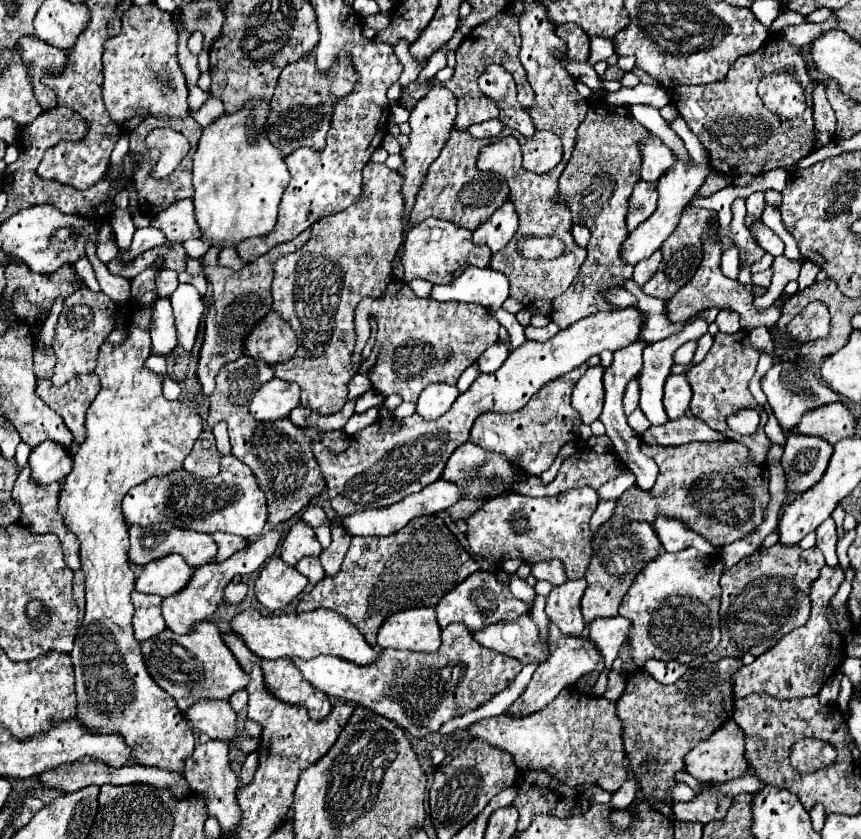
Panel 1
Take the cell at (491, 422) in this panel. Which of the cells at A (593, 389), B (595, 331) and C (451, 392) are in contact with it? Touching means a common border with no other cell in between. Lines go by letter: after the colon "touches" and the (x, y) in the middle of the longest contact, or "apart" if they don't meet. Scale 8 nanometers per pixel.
A: touches (571, 395)
B: touches (508, 412)
C: apart

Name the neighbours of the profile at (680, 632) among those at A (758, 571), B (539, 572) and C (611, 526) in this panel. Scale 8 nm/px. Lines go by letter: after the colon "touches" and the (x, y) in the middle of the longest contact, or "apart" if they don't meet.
A: touches (718, 614)
B: apart
C: touches (633, 578)

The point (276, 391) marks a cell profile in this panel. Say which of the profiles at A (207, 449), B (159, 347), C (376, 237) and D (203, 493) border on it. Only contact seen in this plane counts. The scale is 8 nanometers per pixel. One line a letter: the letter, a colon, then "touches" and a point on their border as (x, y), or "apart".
A: apart
B: apart
C: touches (292, 382)
D: apart

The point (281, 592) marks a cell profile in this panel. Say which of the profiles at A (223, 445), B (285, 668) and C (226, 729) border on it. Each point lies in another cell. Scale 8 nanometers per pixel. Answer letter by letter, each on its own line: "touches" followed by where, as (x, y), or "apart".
A: apart
B: apart
C: apart

